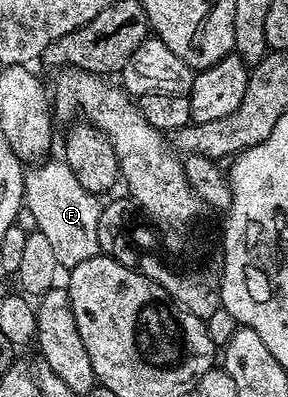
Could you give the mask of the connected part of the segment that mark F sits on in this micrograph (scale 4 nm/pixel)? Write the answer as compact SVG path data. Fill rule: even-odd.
M63 159L52 160L41 160L25 172L23 204L34 213L38 230L51 244L59 268L67 271L100 253L98 219L102 201L78 183L75 171Z

